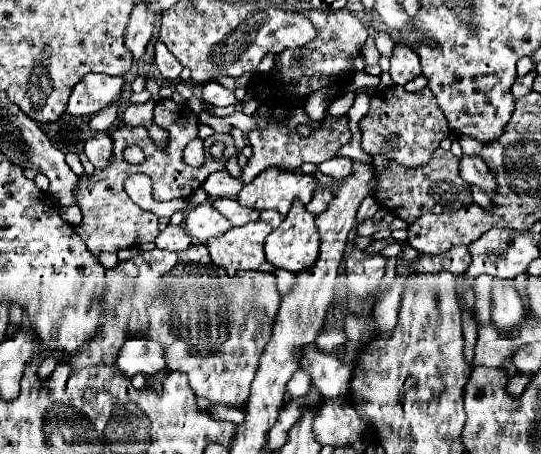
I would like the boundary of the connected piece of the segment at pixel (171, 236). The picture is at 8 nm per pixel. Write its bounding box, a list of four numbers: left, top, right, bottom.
[156,225,192,251]

